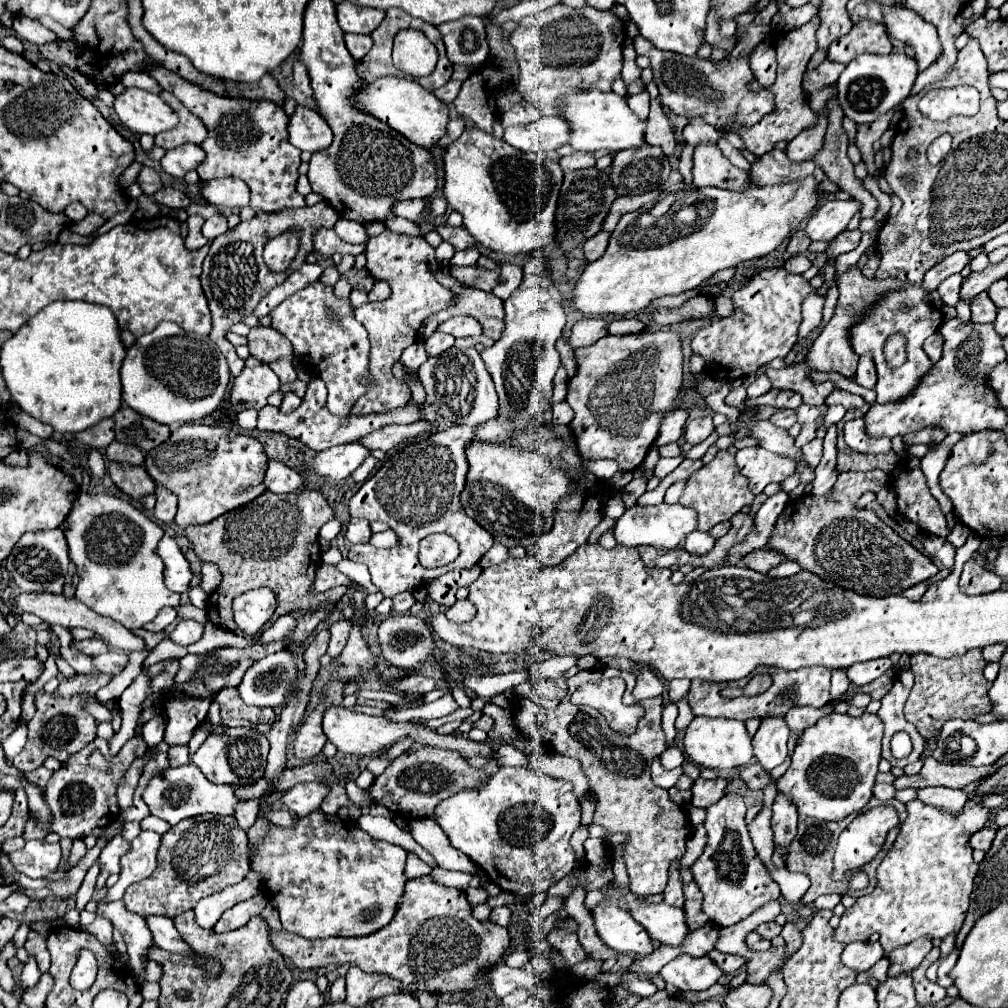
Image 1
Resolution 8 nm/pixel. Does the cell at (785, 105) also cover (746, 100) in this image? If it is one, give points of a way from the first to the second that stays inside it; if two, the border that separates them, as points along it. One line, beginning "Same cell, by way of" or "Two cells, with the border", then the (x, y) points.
Two cells, with the border (734, 130), (735, 127), (752, 127), (761, 122), (764, 116), (773, 112), (773, 109), (775, 109), (775, 98), (768, 89)

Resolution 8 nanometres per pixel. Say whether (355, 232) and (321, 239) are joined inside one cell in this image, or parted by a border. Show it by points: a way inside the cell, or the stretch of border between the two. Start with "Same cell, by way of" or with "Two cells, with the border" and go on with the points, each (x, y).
Two cells, with the border (333, 229), (336, 231), (336, 234), (346, 242), (352, 244), (366, 245)

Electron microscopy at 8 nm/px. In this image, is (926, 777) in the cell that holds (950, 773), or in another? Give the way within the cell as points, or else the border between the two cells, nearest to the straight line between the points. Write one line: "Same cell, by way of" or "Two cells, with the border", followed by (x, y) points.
Same cell, by way of (939, 770)

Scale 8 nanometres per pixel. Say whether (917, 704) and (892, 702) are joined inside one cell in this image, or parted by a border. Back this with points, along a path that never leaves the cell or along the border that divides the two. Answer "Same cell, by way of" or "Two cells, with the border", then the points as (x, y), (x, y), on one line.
Two cells, with the border (910, 669), (915, 676), (915, 684), (904, 706), (904, 716), (908, 722), (911, 722), (916, 727), (916, 730), (925, 740), (926, 744)

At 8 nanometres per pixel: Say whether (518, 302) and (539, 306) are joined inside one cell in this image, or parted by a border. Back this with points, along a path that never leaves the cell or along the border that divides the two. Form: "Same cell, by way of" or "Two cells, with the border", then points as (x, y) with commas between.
Same cell, by way of (528, 306)

